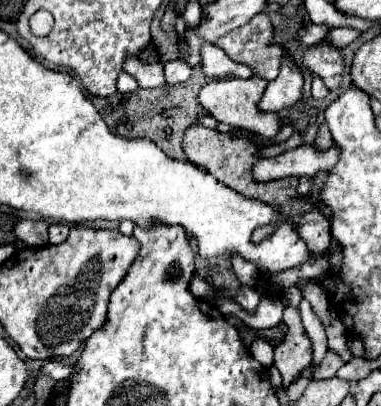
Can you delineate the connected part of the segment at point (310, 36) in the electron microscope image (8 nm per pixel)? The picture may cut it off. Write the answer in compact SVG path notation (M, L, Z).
M308 26L308 28L302 28L300 42L306 44L306 46L314 46L314 44L320 42L320 38L324 36L326 30L330 30L330 26Z

